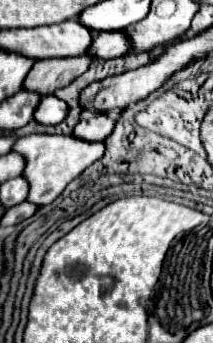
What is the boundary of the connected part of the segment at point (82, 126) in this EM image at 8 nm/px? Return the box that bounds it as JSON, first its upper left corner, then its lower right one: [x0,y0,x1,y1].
[73,114,115,142]

